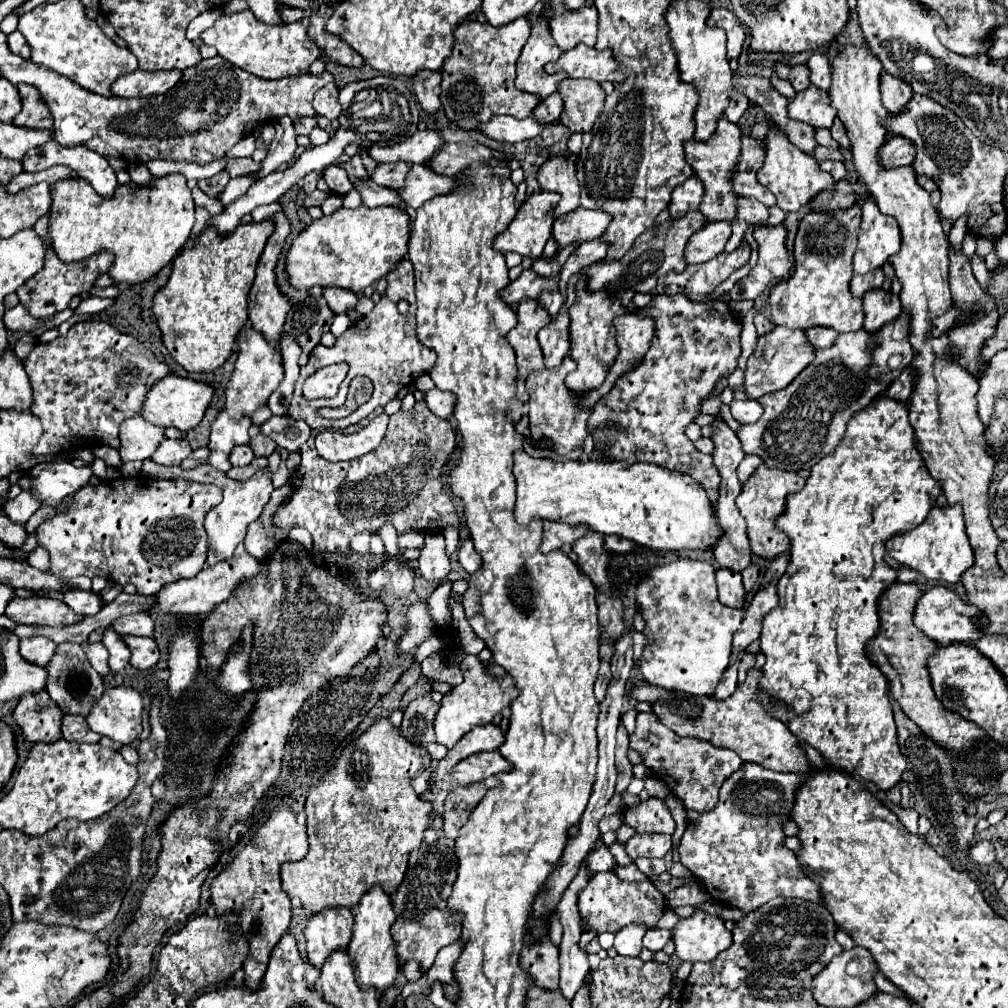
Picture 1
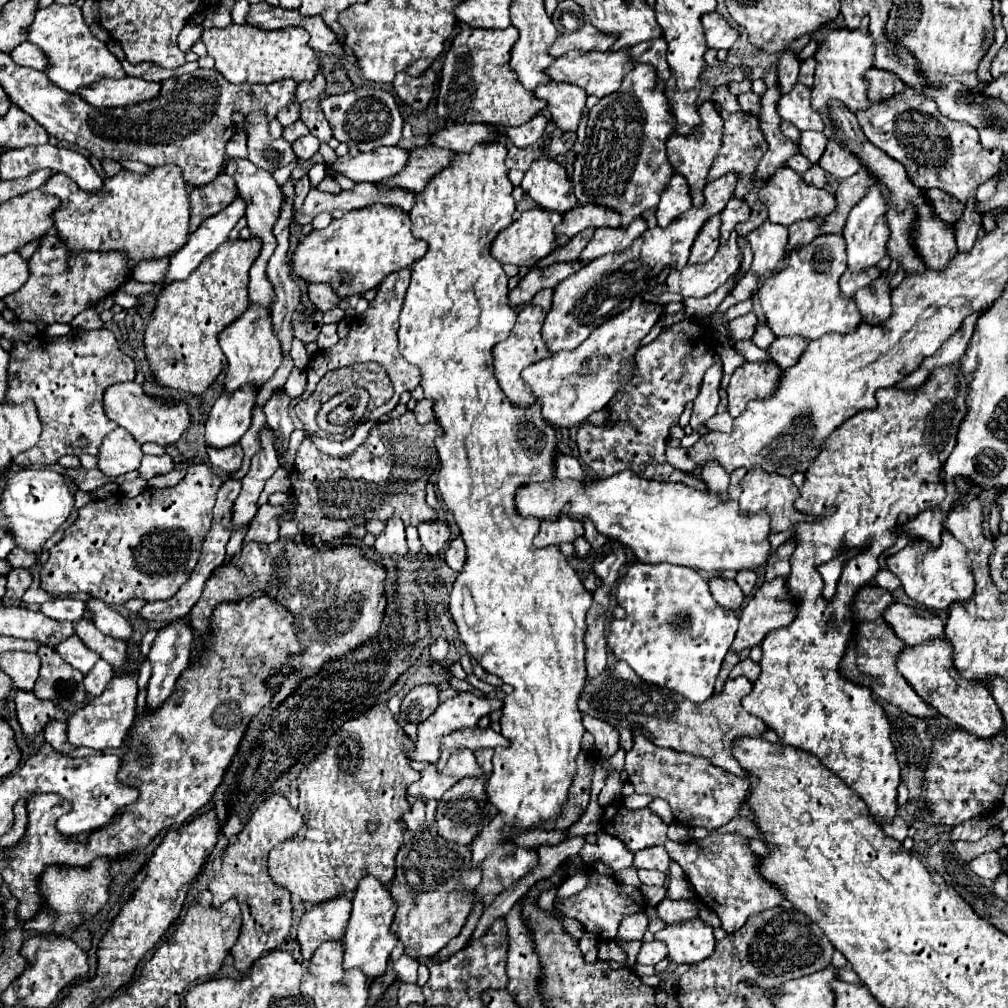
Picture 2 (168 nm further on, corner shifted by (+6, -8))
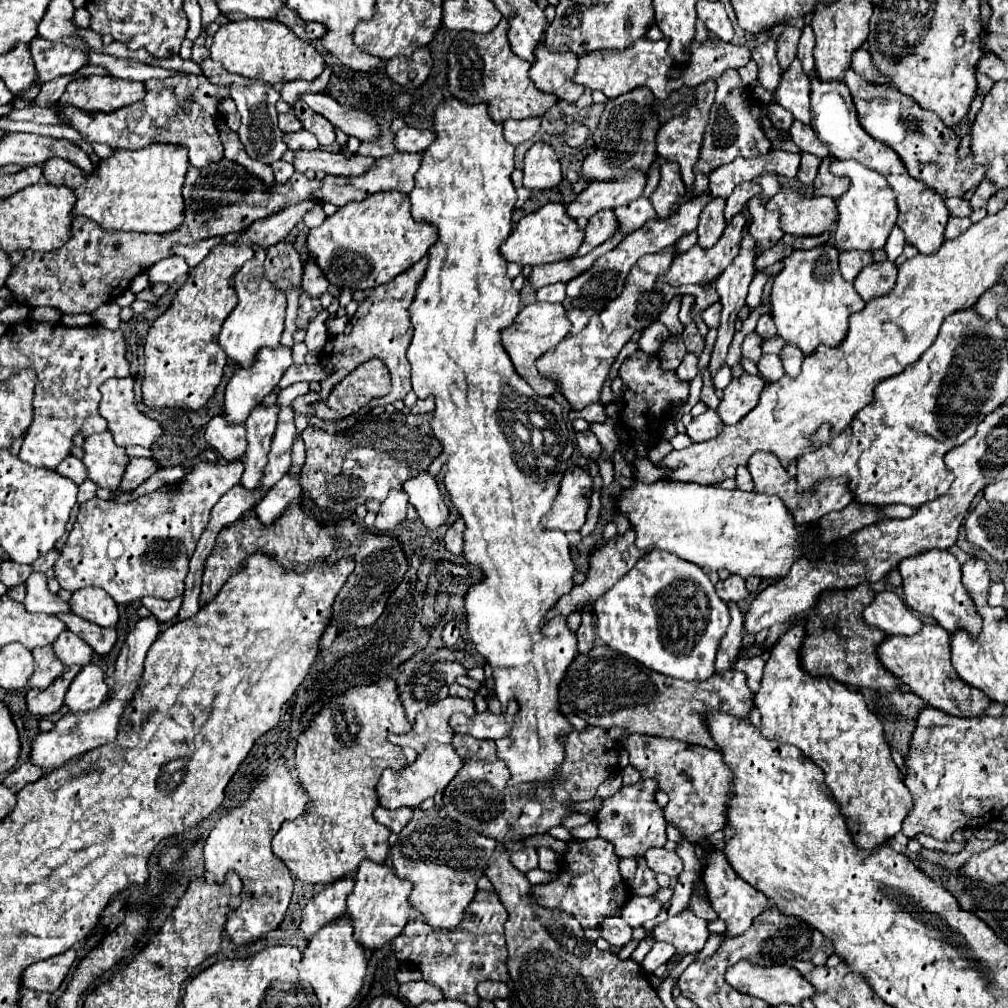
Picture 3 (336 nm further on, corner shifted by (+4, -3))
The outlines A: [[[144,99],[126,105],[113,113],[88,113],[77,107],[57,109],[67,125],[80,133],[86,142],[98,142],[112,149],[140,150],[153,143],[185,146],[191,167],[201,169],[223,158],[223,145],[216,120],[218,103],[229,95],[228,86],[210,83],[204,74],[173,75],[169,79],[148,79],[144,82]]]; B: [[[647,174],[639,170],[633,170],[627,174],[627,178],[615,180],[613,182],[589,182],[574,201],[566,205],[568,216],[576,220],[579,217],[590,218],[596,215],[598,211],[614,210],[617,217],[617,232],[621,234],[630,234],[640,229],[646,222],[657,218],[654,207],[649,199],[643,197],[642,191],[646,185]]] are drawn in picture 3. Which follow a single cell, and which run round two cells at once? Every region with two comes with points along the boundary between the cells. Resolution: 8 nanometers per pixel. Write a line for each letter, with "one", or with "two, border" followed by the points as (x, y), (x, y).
A: one
B: two, border (641, 196), (618, 205), (613, 209)

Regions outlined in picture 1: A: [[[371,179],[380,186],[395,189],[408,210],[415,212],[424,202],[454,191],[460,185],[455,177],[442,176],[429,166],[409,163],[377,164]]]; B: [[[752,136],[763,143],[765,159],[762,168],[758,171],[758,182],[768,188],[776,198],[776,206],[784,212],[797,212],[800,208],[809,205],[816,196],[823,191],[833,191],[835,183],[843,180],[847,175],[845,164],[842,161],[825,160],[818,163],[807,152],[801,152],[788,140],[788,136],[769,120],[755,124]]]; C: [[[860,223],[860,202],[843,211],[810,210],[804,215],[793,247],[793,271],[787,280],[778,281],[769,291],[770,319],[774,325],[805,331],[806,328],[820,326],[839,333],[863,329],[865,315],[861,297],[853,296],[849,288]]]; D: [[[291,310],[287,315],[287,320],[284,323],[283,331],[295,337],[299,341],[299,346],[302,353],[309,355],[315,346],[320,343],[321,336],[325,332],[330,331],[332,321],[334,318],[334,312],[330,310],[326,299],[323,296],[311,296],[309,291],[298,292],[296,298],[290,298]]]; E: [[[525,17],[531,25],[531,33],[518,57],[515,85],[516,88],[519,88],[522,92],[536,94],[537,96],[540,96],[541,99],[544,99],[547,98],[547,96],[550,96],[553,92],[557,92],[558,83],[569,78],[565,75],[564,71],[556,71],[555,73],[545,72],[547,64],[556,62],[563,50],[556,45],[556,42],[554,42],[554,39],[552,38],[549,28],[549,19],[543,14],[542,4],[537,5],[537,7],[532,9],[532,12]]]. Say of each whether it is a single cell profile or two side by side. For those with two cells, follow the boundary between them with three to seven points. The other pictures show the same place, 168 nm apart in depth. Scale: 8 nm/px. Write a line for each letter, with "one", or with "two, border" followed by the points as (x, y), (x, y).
A: two, border (413, 165), (405, 173), (403, 183), (395, 189)
B: two, border (819, 163), (819, 167), (826, 171), (835, 182)
C: one
D: one
E: one

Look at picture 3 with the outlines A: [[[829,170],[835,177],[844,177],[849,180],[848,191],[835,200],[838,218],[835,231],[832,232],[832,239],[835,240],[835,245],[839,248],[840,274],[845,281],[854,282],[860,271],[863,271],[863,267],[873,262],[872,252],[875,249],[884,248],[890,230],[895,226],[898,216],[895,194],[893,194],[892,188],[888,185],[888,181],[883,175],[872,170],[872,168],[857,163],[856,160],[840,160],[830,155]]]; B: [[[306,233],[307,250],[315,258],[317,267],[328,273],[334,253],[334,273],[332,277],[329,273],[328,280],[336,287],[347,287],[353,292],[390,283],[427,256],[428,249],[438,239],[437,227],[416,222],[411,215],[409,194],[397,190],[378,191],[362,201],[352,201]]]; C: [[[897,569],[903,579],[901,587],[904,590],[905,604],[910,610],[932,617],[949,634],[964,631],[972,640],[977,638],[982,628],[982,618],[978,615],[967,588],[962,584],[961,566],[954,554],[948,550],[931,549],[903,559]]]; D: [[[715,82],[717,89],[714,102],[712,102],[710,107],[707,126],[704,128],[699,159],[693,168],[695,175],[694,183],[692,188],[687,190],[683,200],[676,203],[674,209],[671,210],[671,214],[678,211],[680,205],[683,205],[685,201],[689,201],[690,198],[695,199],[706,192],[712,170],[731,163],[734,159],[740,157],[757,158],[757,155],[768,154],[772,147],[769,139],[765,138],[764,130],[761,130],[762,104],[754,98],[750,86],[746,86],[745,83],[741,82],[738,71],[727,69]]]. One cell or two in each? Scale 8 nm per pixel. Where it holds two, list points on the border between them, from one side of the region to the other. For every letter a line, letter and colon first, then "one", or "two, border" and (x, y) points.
A: two, border (839, 250), (859, 249), (871, 252)
B: one
C: one
D: one

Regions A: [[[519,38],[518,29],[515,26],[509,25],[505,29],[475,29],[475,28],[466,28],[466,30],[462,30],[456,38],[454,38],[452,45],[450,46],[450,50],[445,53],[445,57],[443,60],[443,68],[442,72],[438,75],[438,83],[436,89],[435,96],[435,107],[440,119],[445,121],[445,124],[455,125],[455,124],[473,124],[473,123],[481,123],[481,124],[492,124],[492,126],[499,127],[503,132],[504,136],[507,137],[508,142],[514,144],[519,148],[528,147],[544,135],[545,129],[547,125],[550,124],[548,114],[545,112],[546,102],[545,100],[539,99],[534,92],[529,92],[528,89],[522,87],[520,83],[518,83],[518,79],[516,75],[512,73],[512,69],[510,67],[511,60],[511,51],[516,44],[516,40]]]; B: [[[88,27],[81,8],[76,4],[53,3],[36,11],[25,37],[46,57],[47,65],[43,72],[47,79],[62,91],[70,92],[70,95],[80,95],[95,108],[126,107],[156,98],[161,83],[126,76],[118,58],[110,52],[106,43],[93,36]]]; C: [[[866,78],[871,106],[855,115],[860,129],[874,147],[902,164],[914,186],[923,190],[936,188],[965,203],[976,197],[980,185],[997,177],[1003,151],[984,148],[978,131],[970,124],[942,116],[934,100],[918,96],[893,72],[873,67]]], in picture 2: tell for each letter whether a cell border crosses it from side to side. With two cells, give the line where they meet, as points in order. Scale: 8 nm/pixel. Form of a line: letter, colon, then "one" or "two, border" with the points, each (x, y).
A: two, border (544, 112), (537, 113), (520, 125), (502, 126), (500, 128)
B: two, border (126, 76), (102, 78), (83, 87), (78, 94)
C: two, border (906, 86), (902, 91), (888, 99), (871, 103)

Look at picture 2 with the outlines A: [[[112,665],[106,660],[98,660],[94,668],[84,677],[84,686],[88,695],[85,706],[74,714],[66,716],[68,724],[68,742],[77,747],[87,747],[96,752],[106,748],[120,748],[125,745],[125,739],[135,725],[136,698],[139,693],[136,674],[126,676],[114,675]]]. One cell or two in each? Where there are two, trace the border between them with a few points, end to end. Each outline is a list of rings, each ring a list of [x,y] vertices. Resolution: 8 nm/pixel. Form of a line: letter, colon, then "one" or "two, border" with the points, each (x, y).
A: two, border (115, 677), (99, 694), (88, 698)

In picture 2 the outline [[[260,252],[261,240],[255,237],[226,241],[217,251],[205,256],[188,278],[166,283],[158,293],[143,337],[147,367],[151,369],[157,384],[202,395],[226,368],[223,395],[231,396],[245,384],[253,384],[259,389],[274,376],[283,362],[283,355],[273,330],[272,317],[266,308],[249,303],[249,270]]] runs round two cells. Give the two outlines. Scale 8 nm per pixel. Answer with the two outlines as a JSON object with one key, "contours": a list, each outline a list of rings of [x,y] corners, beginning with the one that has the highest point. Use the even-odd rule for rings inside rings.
{"contours":[[[[229,240],[204,257],[188,278],[166,283],[145,329],[147,367],[157,384],[202,395],[226,368],[219,337],[249,306],[249,270],[261,252],[261,240]]],[[[249,303],[246,312],[234,320],[221,332],[219,337],[221,352],[227,358],[227,371],[223,379],[223,395],[231,396],[245,384],[253,384],[259,389],[274,376],[283,362],[281,344],[275,336],[272,317],[266,308]]]]}

